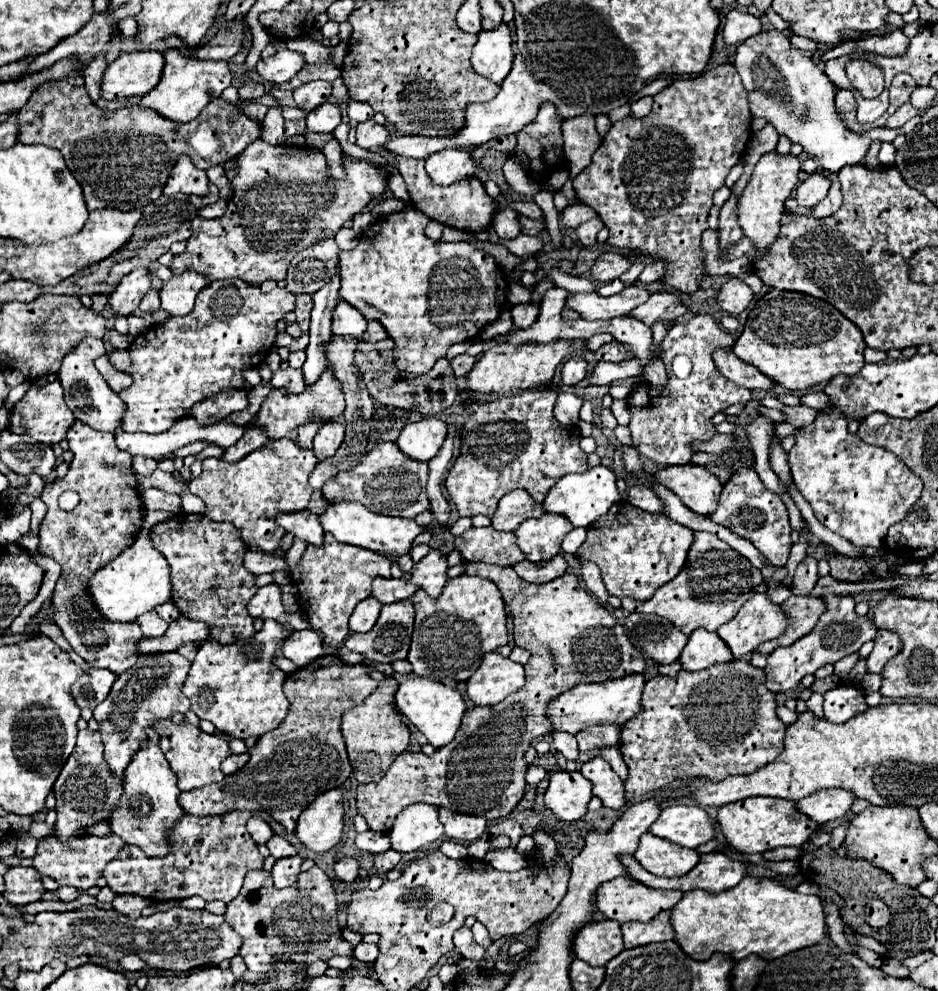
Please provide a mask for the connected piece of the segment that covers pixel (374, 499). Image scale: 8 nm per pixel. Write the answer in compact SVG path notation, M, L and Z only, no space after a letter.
M381 442L365 454L365 458L347 472L339 472L321 488L327 502L337 504L343 500L353 500L367 506L371 512L383 516L415 518L429 508L427 500L427 464L407 458L395 442Z

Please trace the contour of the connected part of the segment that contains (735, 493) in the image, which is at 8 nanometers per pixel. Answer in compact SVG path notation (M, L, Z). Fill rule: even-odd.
M739 466L731 474L731 478L723 484L723 492L719 496L719 506L709 518L713 522L717 522L717 524L723 524L725 528L735 532L737 536L743 536L749 542L753 542L755 548L759 548L759 552L767 558L767 562L771 566L785 566L785 562L789 558L789 550L793 546L787 508L785 508L783 500L775 492L771 492L767 488L753 494L747 480L759 480L757 472L753 468Z

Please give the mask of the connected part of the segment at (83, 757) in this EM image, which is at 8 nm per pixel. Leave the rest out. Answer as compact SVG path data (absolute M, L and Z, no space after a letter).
M79 730L75 752L65 762L59 778L55 780L53 794L57 798L57 838L69 840L73 836L83 836L81 828L107 820L107 814L117 806L123 792L123 782L115 778L107 764L103 762L103 742L99 732Z

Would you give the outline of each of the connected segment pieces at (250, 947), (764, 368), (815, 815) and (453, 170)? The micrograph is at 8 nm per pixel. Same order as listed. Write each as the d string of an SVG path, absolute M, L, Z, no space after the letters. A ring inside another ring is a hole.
M313 866L309 872L301 872L299 880L283 890L273 886L271 872L249 872L239 896L227 904L225 920L243 938L241 956L251 972L267 972L269 966L277 962L311 964L315 960L329 960L337 954L353 954L353 948L343 940L337 924L333 884L317 866Z
M771 290L755 302L743 334L733 344L733 352L743 362L793 392L829 382L837 374L853 376L865 364L863 350L863 334L837 308L807 294L781 290Z
M829 788L823 792L815 792L811 796L805 796L803 800L795 802L799 812L805 812L811 820L815 820L819 826L827 824L835 818L841 818L849 812L855 796L841 788Z
M441 150L425 160L425 170L435 184L453 184L475 176L475 164L467 150Z

